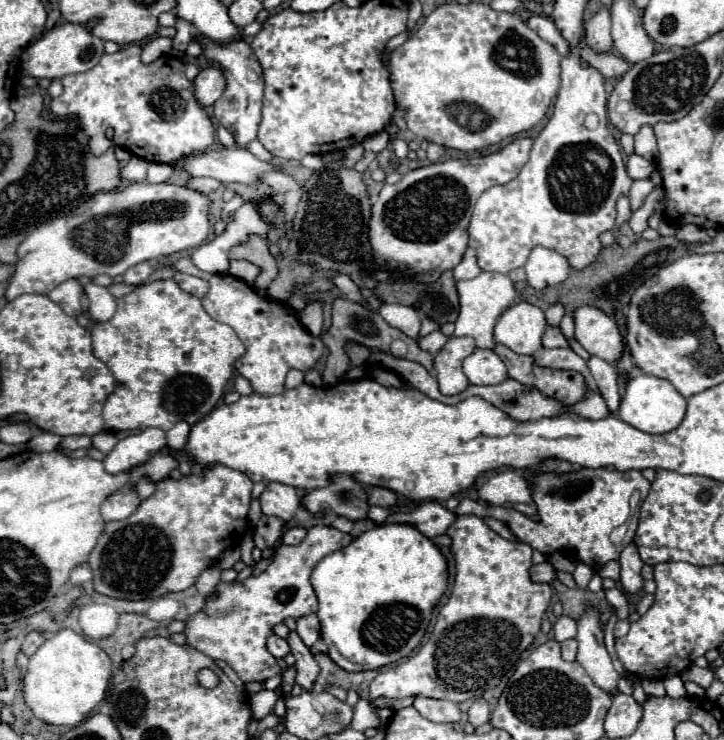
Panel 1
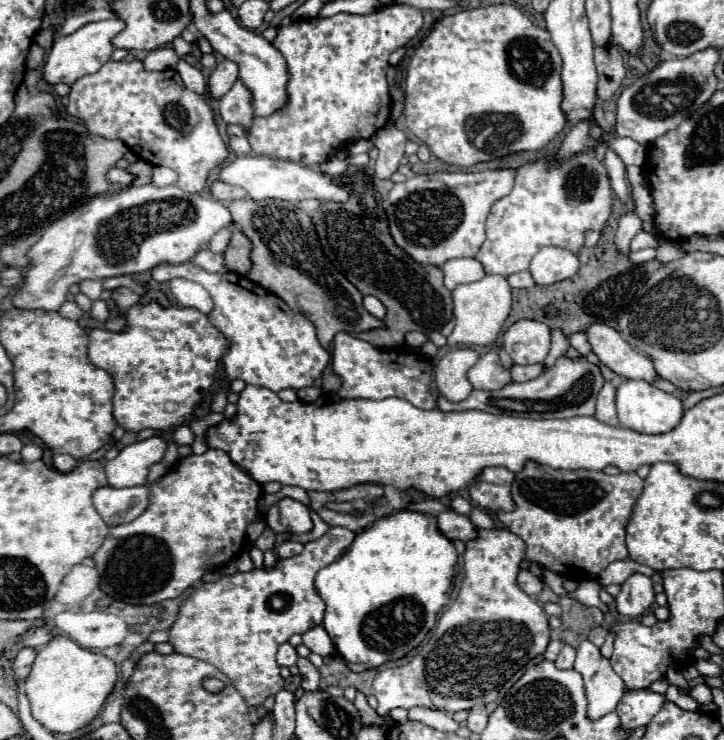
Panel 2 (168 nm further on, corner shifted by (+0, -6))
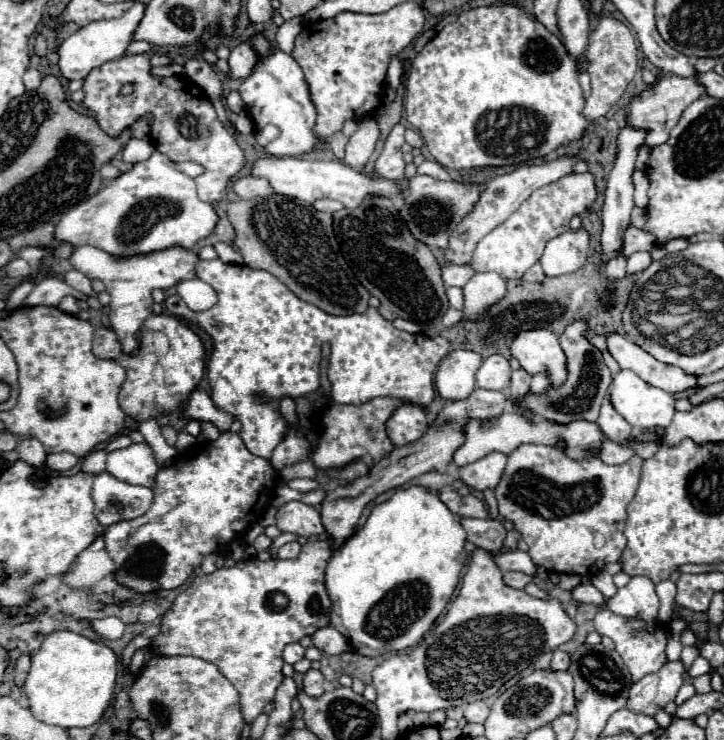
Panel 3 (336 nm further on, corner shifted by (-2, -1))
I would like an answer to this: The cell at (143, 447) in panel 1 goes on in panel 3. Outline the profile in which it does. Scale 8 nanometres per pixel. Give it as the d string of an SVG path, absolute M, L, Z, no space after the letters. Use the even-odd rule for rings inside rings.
M142 442L142 444L130 444L128 448L110 452L106 460L106 472L128 484L152 486L158 466L154 462L154 454L150 446Z

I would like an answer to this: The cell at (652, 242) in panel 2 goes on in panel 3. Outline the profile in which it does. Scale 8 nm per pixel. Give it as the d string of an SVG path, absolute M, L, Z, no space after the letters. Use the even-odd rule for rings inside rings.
M630 226L630 228L626 230L623 240L623 254L626 254L626 256L630 256L630 254L634 254L634 252L638 252L638 250L650 252L650 250L658 244L658 238L656 238L654 234L650 234L650 232L646 232L646 230L638 230L638 228L634 228L634 226Z

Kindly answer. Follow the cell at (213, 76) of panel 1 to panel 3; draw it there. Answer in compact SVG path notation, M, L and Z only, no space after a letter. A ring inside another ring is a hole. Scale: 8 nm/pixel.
M248 42L238 44L228 58L228 68L230 68L230 78L246 78L250 70L254 68L256 54Z

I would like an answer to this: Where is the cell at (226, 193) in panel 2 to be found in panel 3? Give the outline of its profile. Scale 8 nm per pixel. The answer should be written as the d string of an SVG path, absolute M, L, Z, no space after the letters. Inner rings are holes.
M252 176L238 178L232 188L234 188L234 192L238 194L240 200L252 200L252 198L258 198L258 196L272 194L272 190L270 190L270 186L268 186L266 180L252 178Z

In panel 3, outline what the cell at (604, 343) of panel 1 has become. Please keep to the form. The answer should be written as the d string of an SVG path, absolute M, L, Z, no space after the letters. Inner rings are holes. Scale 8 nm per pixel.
M606 334L606 346L612 358L620 364L620 368L636 372L642 380L656 388L662 388L670 394L678 394L696 386L694 376L688 376L676 366L658 362L654 356L650 356L646 350L642 350L638 344L630 342L622 334Z

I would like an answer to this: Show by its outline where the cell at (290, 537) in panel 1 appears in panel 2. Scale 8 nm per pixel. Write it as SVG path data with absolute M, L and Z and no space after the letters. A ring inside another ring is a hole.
M284 541L284 543L278 547L278 557L280 557L280 559L294 557L294 555L298 555L302 549L304 549L304 545L298 543L298 541Z

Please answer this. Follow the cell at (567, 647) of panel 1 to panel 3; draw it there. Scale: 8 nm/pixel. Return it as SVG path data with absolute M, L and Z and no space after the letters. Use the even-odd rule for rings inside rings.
M560 648L554 650L554 658L552 658L550 668L552 670L568 670L568 666L570 666L570 654L560 650Z

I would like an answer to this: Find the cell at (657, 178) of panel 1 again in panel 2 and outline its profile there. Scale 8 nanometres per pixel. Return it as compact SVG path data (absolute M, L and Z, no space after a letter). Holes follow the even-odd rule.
M636 213L620 217L618 231L616 231L616 241L614 241L616 249L620 251L620 255L628 255L630 253L630 241L640 231L642 231L642 221L640 221L640 217Z

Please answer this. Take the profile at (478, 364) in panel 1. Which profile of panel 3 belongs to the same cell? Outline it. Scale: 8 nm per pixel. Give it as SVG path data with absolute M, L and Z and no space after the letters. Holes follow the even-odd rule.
M488 356L476 372L476 384L486 390L506 390L510 384L510 364L504 356Z

